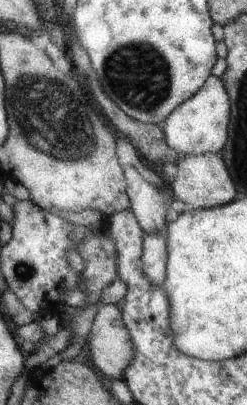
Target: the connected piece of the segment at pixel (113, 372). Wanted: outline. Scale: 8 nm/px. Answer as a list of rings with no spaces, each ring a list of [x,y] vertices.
[[[117,305],[99,309],[87,344],[95,366],[104,372],[107,381],[124,378],[126,368],[134,359],[134,344]]]

